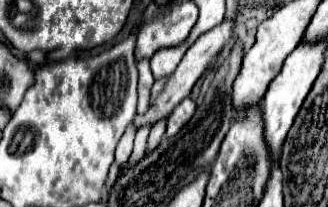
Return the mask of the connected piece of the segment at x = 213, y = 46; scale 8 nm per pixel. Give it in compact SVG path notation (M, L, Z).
M228 20L228 22L222 22L220 26L216 26L216 28L212 28L212 30L208 30L206 34L202 34L188 50L186 50L186 54L184 54L184 58L182 58L182 62L178 64L178 68L174 70L174 74L166 80L166 86L164 86L164 90L152 100L152 104L150 104L150 108L146 110L146 114L144 116L136 116L134 118L134 126L136 126L136 130L140 130L142 126L154 126L158 120L164 120L164 118L168 118L170 116L170 112L172 112L172 108L180 102L180 100L184 100L190 92L192 92L192 86L198 82L198 78L204 74L204 70L208 68L208 64L216 58L216 54L222 50L222 46L228 42L228 38L232 36L232 26L234 26L234 20Z

